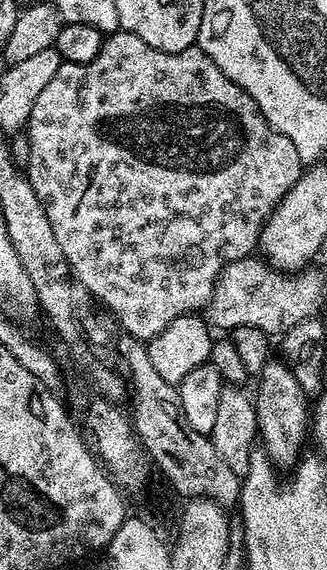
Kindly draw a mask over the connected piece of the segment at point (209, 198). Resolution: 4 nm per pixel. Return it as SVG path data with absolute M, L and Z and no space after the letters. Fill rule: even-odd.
M123 31L107 34L103 38L98 55L94 55L94 59L90 59L90 63L79 65L78 63L66 61L60 64L58 75L54 75L54 79L50 79L50 83L46 83L46 88L43 89L42 95L38 95L38 99L34 99L34 111L30 111L26 134L30 141L30 163L26 170L28 182L34 187L38 199L46 211L46 219L50 219L50 227L54 230L54 239L58 239L58 247L62 247L62 255L66 255L66 263L70 263L72 276L76 278L79 284L84 286L91 296L93 293L104 304L101 306L116 318L117 326L123 332L145 343L154 340L166 327L170 327L170 323L174 323L174 319L196 315L201 311L207 310L216 281L220 278L220 272L230 263L249 256L257 248L260 240L260 228L266 224L268 216L278 207L278 203L284 198L286 191L290 191L290 187L294 187L294 183L302 172L302 162L298 151L294 151L294 143L290 143L290 139L286 139L286 135L282 135L278 131L274 131L274 127L270 127L270 123L262 115L258 103L254 103L254 99L250 99L250 95L246 91L242 91L242 87L238 87L238 83L231 81L202 50L198 47L193 47L191 49L183 49L177 53L158 51L154 47L150 47L150 43L145 43L144 40L138 39L138 35Z

